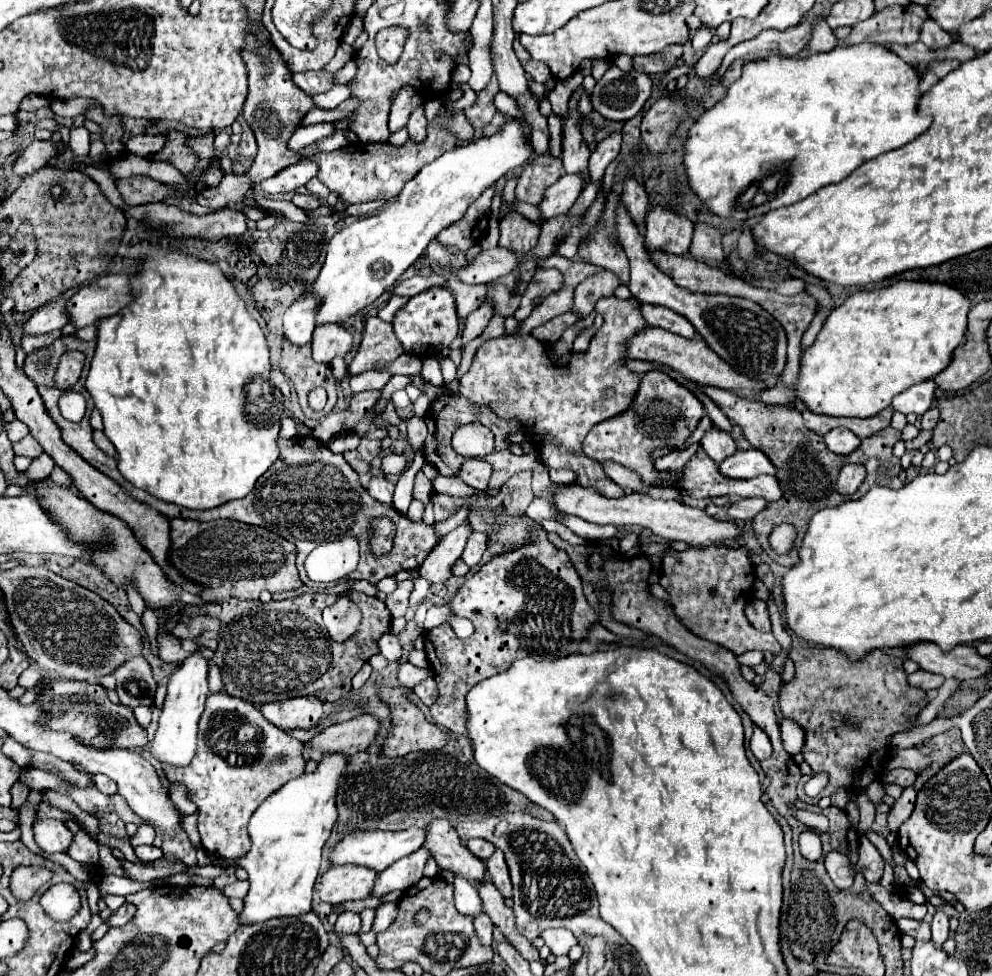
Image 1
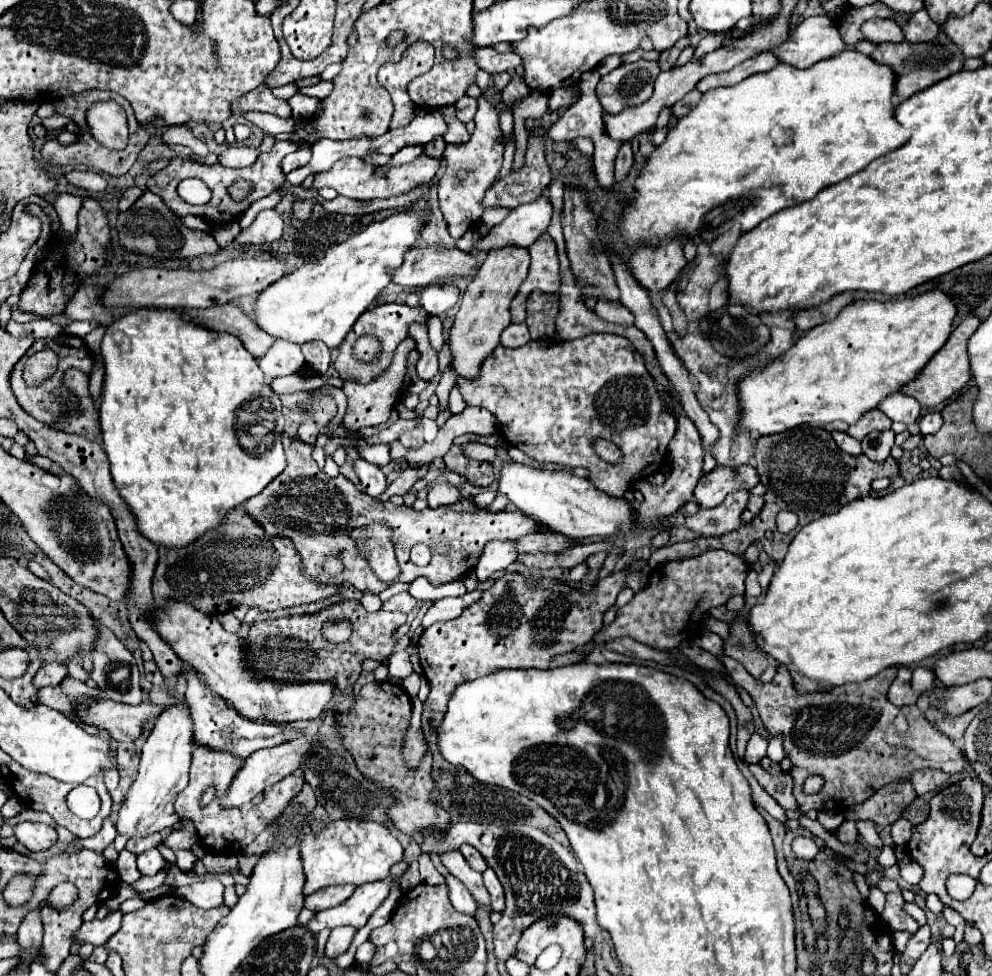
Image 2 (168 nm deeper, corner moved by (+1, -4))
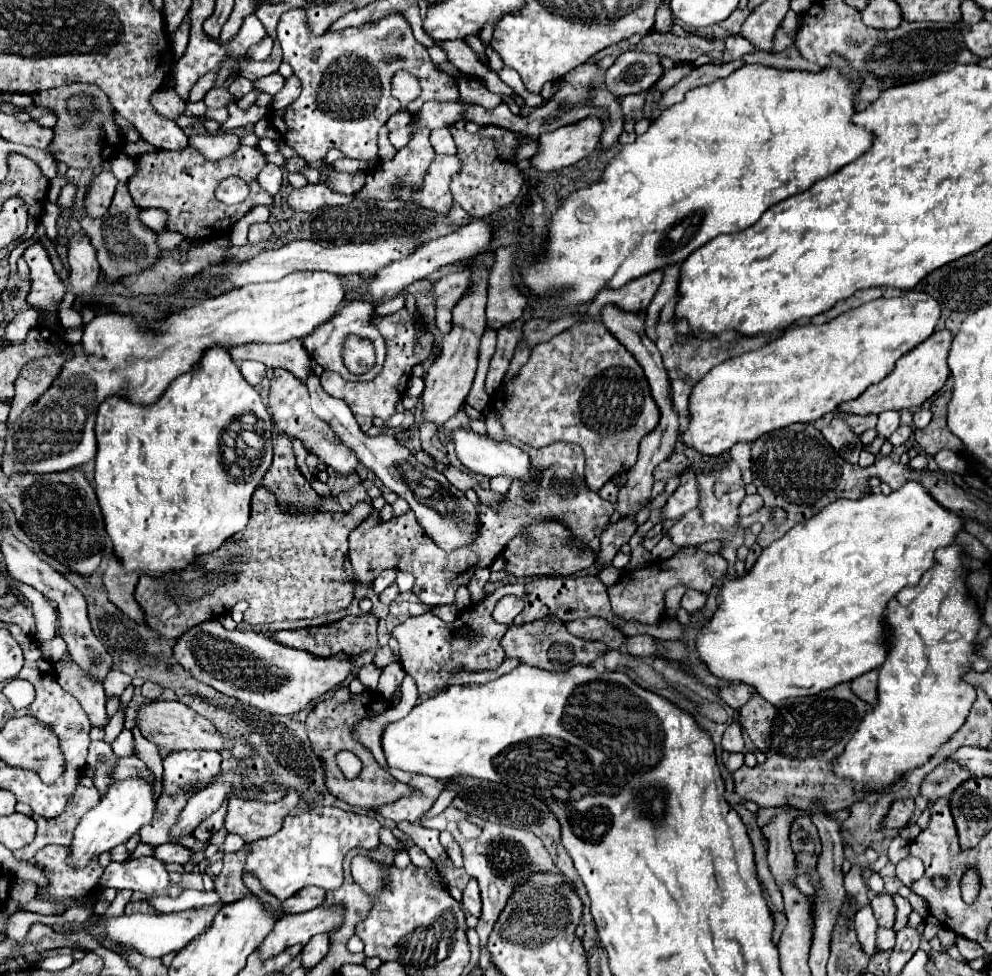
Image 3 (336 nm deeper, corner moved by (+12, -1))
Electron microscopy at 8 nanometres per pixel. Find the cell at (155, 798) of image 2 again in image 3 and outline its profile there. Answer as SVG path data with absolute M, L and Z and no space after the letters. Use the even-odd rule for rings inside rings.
M127 778L115 782L115 786L111 786L111 790L101 798L101 802L79 820L73 832L73 840L69 844L67 864L71 868L85 868L99 854L119 846L121 842L131 838L131 834L139 832L139 826L151 822L155 806L157 804L153 800L153 784L141 778Z

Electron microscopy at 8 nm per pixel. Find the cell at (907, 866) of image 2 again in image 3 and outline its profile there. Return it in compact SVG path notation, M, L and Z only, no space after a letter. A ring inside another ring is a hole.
M905 858L897 864L897 878L907 886L911 888L911 884L915 880L919 880L923 876L923 862L919 858Z

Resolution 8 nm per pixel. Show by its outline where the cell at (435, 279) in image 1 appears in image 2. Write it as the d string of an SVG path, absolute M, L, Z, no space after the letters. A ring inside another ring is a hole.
M442 283L442 285L428 285L422 291L418 291L420 305L430 313L430 315L440 315L452 309L458 301L460 289L452 283Z

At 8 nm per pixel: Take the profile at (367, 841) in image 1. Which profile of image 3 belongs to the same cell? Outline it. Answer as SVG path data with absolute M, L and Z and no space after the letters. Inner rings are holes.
M313 808L299 816L285 816L277 834L251 842L243 874L255 876L279 902L291 898L303 886L333 890L343 884L343 858L351 848L371 850L379 844L379 820L339 808Z

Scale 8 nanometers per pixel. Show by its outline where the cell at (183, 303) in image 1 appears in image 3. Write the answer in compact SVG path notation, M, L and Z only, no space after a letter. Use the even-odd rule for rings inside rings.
M219 346L207 350L203 354L201 362L197 364L197 368L193 368L191 372L175 378L171 382L171 386L167 388L167 392L153 406L133 406L131 402L119 400L117 396L107 398L99 406L97 426L95 426L95 432L97 432L97 456L95 456L95 476L93 476L95 478L95 494L97 494L97 500L99 500L101 512L103 512L105 530L107 530L111 542L113 542L113 554L119 558L125 572L143 572L143 574L159 578L161 574L167 574L167 572L173 572L173 570L185 570L185 568L193 566L197 562L197 558L201 558L203 554L209 554L217 548L221 548L221 544L225 540L229 540L231 536L235 536L237 532L241 532L247 526L247 520L249 520L251 512L251 496L253 496L255 488L261 484L260 481L273 460L273 446L271 444L273 420L271 420L271 424L265 422L265 420L259 420L259 418L264 417L263 414L267 414L267 408L263 406L259 394L255 392L253 386L249 386L245 382L228 350L219 348ZM223 466L227 470L227 474L231 476L231 480L243 480L243 486L239 486L239 482L227 480L227 474L223 474Z

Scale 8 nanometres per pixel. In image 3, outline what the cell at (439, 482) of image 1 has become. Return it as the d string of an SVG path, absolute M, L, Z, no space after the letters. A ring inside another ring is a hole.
M259 486L255 490L255 498L251 500L251 518L243 534L227 540L219 550L207 554L207 558L201 558L195 566L183 572L163 574L163 578L147 578L147 574L143 574L135 586L135 600L145 612L149 628L167 640L177 640L189 628L227 614L239 600L249 602L245 622L251 626L281 620L317 618L343 610L351 604L355 592L355 582L343 570L347 536L359 526L361 520L367 518L369 510L371 508L363 502L357 504L351 512L301 510L297 506L277 502L275 494L267 486Z

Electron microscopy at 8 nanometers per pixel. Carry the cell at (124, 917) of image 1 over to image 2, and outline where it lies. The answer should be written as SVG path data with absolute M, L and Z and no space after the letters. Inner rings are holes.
M112 911L102 921L94 919L90 923L84 923L74 939L92 945L104 945L106 939L120 929L120 923L122 923L122 911Z

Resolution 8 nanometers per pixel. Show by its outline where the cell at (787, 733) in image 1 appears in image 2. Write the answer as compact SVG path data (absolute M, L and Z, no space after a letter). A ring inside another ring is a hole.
M774 735L770 739L770 745L768 745L768 757L776 763L780 763L784 757L786 757L786 751L784 751L784 735Z

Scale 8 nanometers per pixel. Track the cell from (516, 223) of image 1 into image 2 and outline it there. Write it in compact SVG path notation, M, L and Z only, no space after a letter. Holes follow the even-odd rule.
M500 247L492 249L478 269L474 281L466 287L462 305L456 313L456 321L450 331L452 365L460 377L474 379L480 363L488 357L500 341L500 333L510 325L510 303L524 283L530 267L530 251L526 247Z

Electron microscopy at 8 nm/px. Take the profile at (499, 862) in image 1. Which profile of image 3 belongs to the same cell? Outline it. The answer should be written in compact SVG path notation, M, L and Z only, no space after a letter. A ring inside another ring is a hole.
M469 880L467 886L463 888L463 898L461 898L463 910L467 910L471 916L479 916L479 886L475 880Z

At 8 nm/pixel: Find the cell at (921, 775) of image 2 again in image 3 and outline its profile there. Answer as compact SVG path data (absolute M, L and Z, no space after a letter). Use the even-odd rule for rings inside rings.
M943 762L937 766L921 784L921 794L927 796L929 806L935 804L935 800L949 796L951 790L955 790L961 782L965 782L971 774L959 766L957 762Z

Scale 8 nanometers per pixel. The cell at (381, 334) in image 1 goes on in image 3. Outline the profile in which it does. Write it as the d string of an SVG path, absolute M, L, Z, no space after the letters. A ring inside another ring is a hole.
M405 308L395 314L389 314L389 316L375 316L373 324L379 328L379 332L387 344L387 356L385 356L385 364L383 364L381 372L371 382L347 382L347 380L339 378L339 374L325 370L321 374L321 386L327 394L345 400L355 416L369 416L369 418L379 416L383 422L389 422L389 418L395 414L397 402L401 400L403 392L407 390L411 368L429 358L429 354L433 352L433 346L435 346L435 338L433 338L433 334L429 334L425 330L421 334L417 334L415 332L415 314L411 314Z

